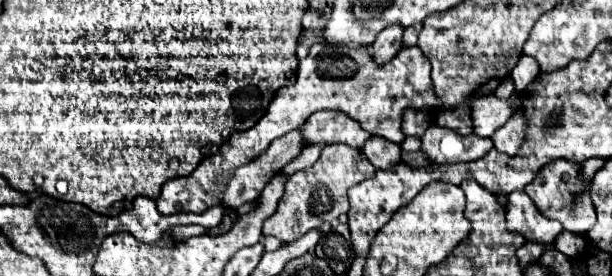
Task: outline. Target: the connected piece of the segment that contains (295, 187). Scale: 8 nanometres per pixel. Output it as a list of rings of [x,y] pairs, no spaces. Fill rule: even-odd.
[[[329,144],[321,150],[319,160],[305,170],[295,172],[287,184],[285,194],[279,200],[275,214],[263,222],[263,234],[277,236],[281,242],[293,242],[311,228],[319,228],[323,222],[333,222],[341,212],[349,210],[347,190],[363,182],[365,178],[375,176],[375,166],[365,158],[361,150],[349,148],[345,144]]]

